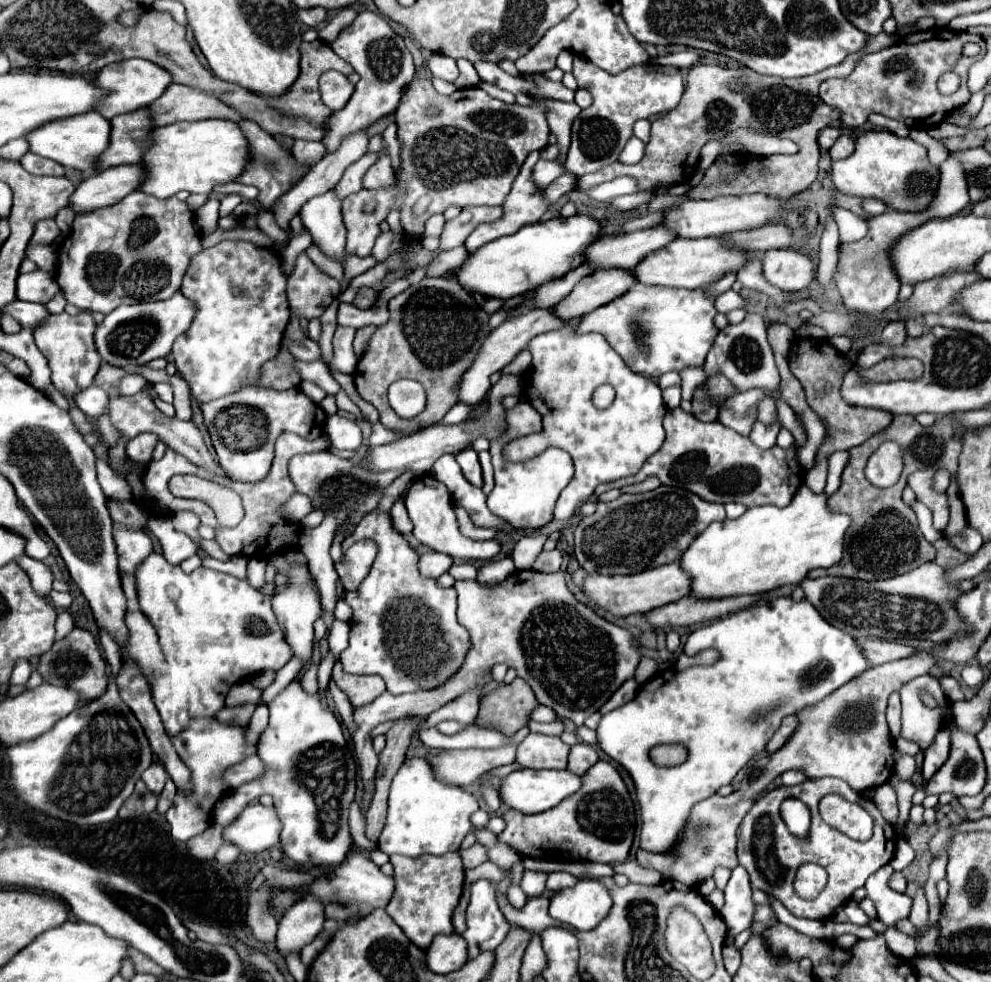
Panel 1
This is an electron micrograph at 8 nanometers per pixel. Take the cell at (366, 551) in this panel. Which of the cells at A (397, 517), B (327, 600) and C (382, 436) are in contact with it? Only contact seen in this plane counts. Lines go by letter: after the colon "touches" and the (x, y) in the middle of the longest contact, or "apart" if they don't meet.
A: apart
B: touches (335, 570)
C: apart

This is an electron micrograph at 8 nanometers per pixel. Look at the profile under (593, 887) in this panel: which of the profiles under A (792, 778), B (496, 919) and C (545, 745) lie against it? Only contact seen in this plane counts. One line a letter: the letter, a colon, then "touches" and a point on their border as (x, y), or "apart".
A: apart
B: apart
C: apart

